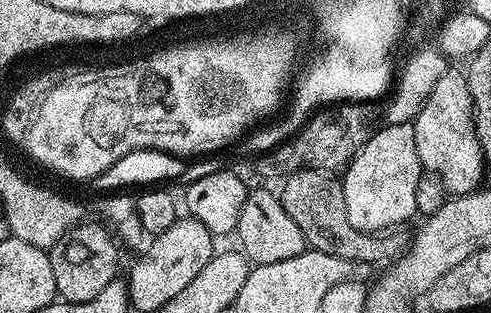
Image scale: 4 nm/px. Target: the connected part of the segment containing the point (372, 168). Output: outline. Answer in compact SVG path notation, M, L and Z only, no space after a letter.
M382 124L374 132L371 139L355 155L355 159L343 174L341 186L343 187L343 199L347 219L351 219L351 227L359 227L359 231L368 233L379 233L382 229L395 229L404 226L404 221L412 219L418 212L416 205L416 187L423 176L423 168L419 159L419 152L416 151L415 131L412 124L390 125Z

